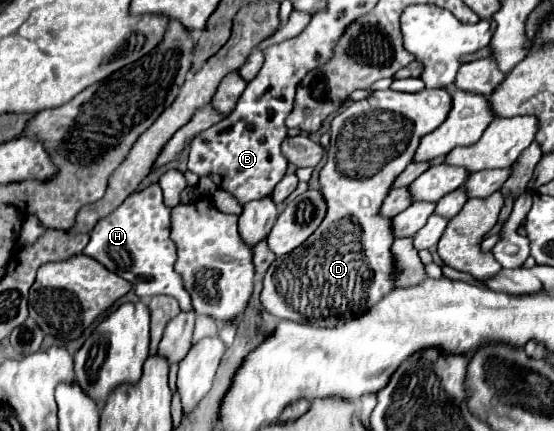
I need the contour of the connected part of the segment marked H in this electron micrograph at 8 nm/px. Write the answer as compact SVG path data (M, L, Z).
M157 184L131 194L115 212L101 218L91 230L91 240L83 254L101 262L107 270L129 280L139 298L169 294L177 298L181 310L193 310L191 296L183 288L181 276L175 272L175 244L169 238L171 232L171 208L163 204L163 194Z

